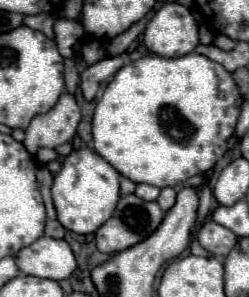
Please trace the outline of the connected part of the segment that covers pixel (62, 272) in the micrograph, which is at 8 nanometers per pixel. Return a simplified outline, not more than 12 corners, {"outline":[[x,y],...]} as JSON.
{"outline":[[41,237],[17,255],[25,275],[61,281],[75,271],[67,241]]}

